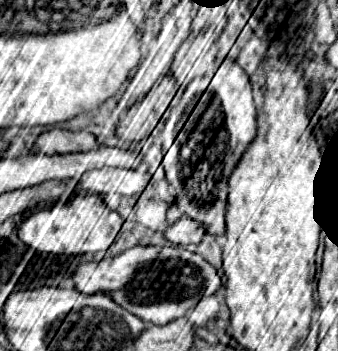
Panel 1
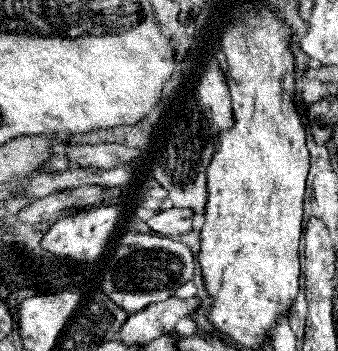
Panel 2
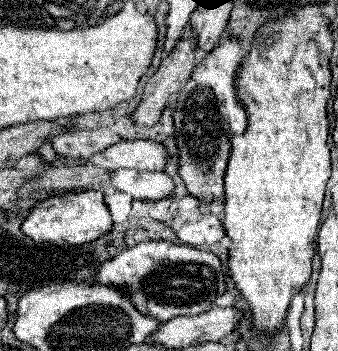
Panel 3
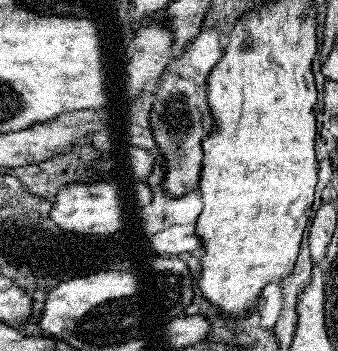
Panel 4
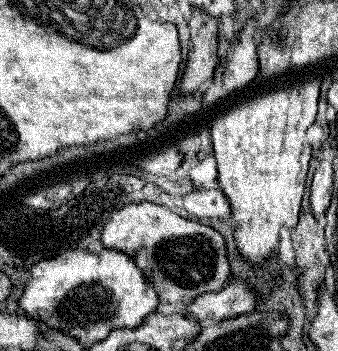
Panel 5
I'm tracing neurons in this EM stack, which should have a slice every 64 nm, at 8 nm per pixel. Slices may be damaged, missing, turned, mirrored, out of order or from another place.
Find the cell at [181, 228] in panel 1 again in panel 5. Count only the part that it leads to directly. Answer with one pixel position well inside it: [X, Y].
[202, 204]

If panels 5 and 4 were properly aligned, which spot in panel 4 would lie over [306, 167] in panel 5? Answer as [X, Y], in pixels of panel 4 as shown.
[308, 200]

